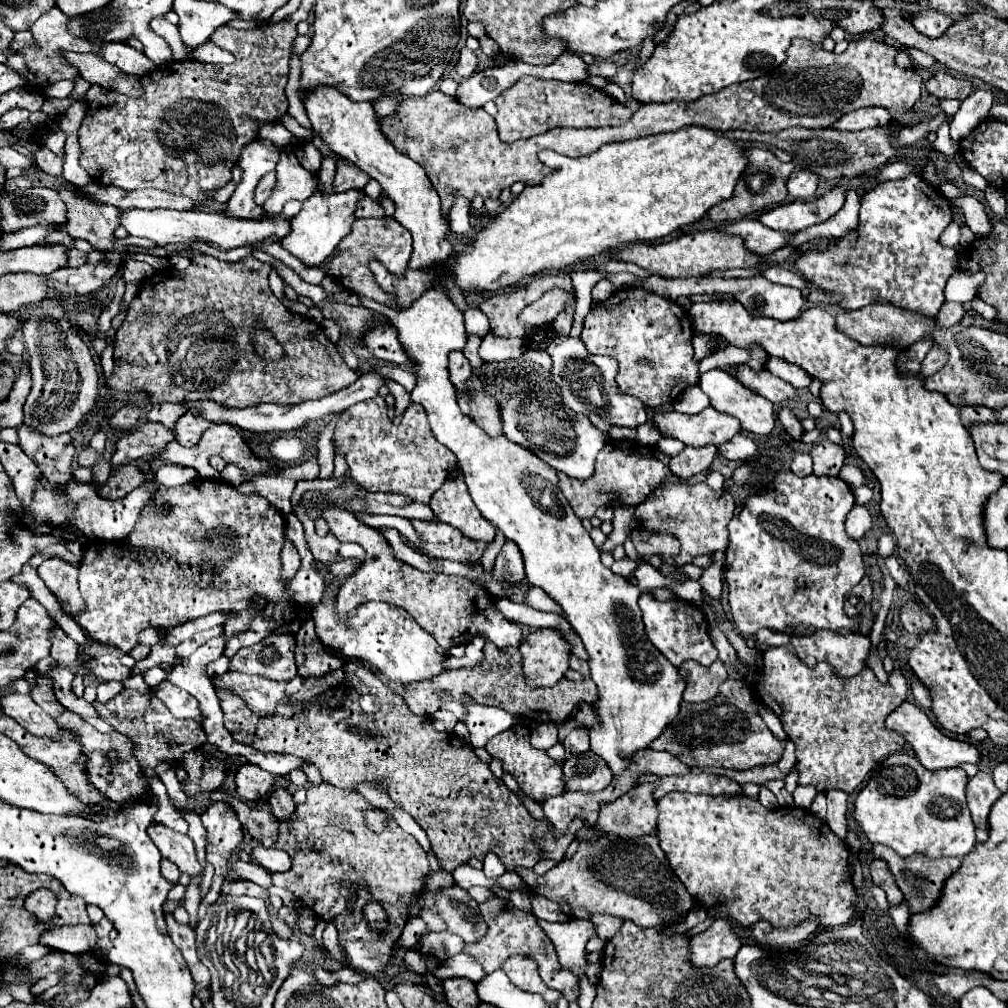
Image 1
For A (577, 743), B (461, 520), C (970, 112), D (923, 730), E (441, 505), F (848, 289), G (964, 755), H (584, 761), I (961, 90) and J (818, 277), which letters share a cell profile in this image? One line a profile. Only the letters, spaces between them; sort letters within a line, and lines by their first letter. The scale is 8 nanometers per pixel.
A
B E
C
D G
F J
H
I

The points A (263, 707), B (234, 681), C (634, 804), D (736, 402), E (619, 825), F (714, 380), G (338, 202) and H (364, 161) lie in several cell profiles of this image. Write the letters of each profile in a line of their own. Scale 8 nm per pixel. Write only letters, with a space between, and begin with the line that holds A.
A B
C E
D F
G
H

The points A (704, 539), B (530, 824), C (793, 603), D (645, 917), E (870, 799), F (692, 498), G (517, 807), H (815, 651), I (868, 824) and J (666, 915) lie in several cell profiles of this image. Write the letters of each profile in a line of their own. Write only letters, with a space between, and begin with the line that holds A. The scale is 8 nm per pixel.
A F
B G
C
D J
E I
H

